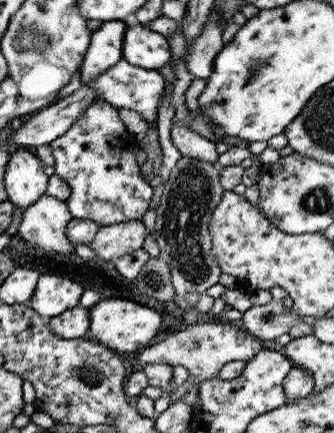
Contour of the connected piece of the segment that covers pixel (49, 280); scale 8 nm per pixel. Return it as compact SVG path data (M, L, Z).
M41 274L29 299L29 306L48 320L58 313L79 305L84 289L77 283L54 274Z

